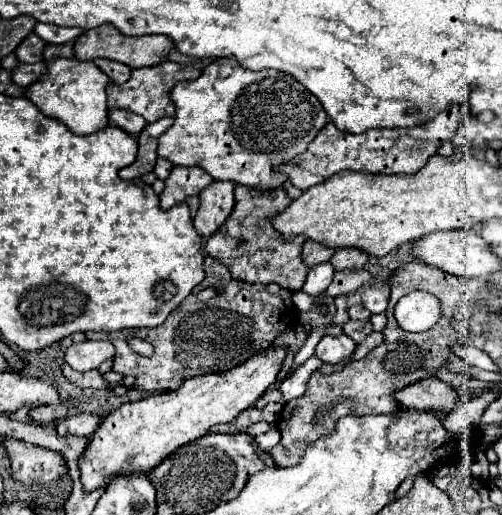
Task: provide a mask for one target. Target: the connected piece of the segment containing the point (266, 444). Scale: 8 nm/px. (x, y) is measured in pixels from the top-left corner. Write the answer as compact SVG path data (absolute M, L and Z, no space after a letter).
M270 428L266 434L260 434L260 436L256 436L254 438L256 442L258 442L258 446L260 446L260 450L264 450L264 452L268 452L270 448L274 448L278 442L280 442L280 432L276 430L276 428Z

